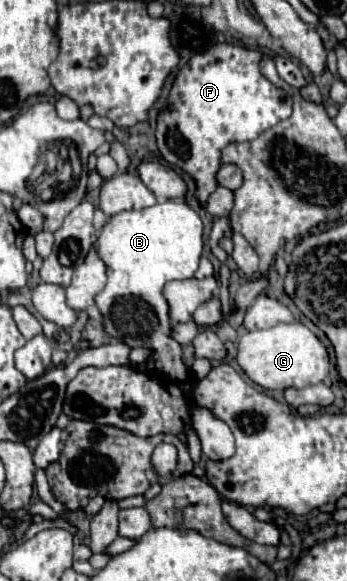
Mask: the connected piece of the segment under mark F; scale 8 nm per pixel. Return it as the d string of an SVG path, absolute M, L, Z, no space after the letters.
M214 44L208 50L192 56L174 78L174 84L168 94L168 106L158 114L156 122L156 140L158 148L166 162L182 168L196 180L196 198L206 206L208 196L216 190L216 172L220 168L220 152L230 142L246 142L258 138L268 128L276 126L280 120L286 120L292 114L292 96L276 88L260 72L262 52L236 46L236 44Z

